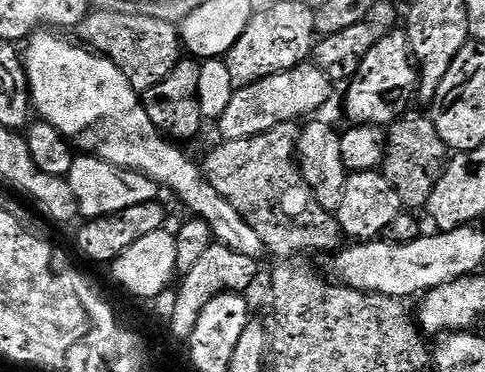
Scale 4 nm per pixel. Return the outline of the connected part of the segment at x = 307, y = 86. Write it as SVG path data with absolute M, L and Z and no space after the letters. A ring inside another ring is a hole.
M300 68L287 69L270 77L259 79L247 87L236 90L233 98L225 101L225 110L215 121L221 141L247 139L272 129L288 126L288 121L297 121L325 105L329 97L329 85L325 81L305 81Z

